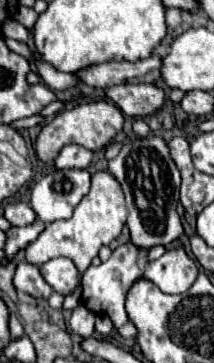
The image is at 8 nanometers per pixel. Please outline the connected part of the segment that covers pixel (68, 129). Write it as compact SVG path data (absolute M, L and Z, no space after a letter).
M109 100L87 102L87 104L81 104L57 114L49 124L45 124L41 134L37 136L35 150L37 150L39 160L43 160L45 164L53 164L53 160L57 158L59 150L65 144L79 144L83 148L89 148L91 152L99 152L99 150L105 150L105 146L109 146L115 134L121 130L123 130L123 114L113 102Z

